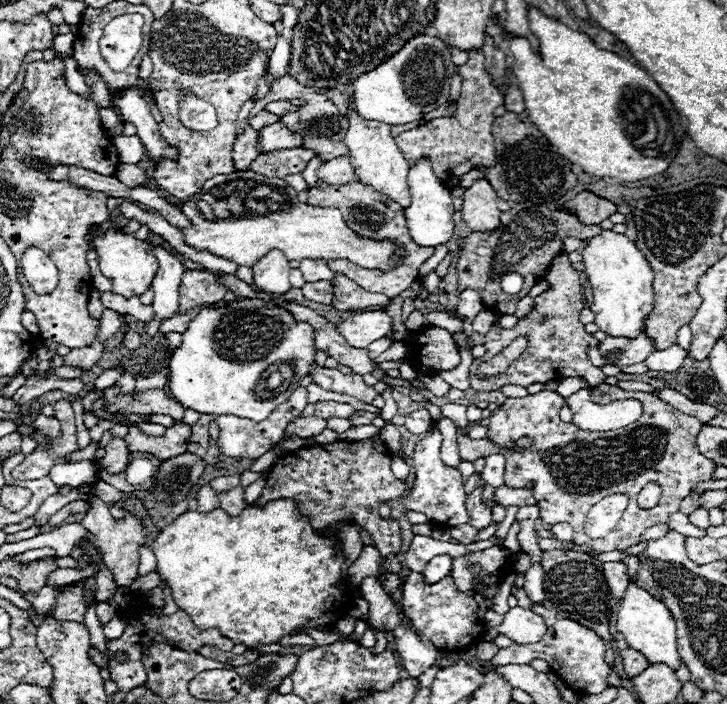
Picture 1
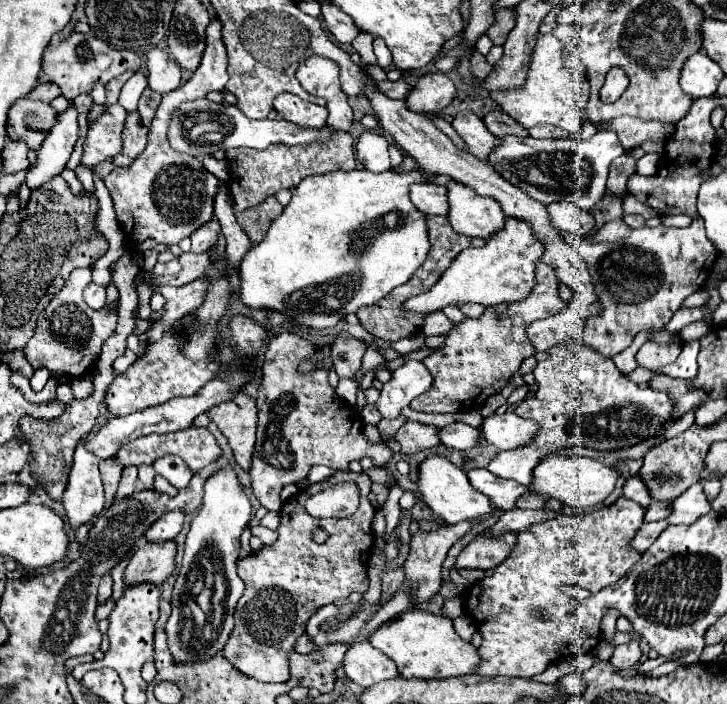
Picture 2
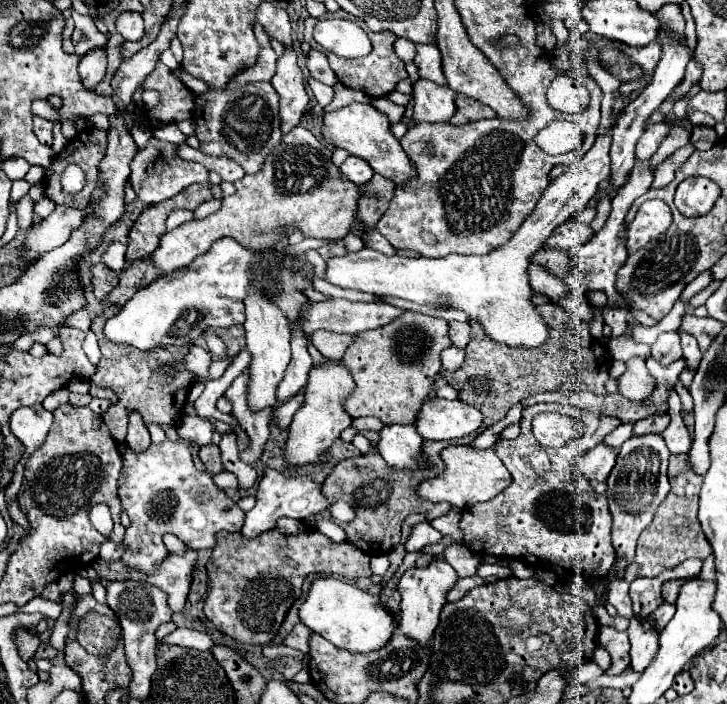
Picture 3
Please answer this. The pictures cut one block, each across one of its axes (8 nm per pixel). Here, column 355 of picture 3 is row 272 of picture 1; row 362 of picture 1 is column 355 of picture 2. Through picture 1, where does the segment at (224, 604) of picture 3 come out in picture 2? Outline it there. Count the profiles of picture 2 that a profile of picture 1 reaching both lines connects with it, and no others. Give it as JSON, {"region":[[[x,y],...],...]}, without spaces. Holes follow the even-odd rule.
{"region":[[[334,472],[330,478],[326,478],[324,482],[316,482],[310,484],[308,488],[300,490],[298,494],[294,494],[292,498],[288,498],[282,504],[280,510],[280,526],[278,526],[278,540],[270,546],[262,546],[258,552],[248,554],[244,560],[238,562],[238,576],[244,580],[246,590],[244,596],[240,598],[240,602],[236,604],[236,626],[234,632],[230,634],[230,640],[224,646],[224,656],[244,674],[254,676],[262,682],[286,682],[290,680],[290,664],[288,664],[288,654],[294,652],[294,644],[296,640],[306,632],[306,624],[308,620],[322,608],[332,604],[336,598],[346,598],[352,592],[366,592],[368,590],[368,558],[370,558],[370,550],[374,546],[374,532],[372,532],[372,518],[376,508],[370,504],[368,494],[370,494],[370,486],[372,480],[368,478],[366,472]],[[338,480],[354,480],[360,488],[360,506],[358,512],[348,516],[348,518],[312,518],[304,504],[308,500],[308,496],[320,492],[322,488],[328,488],[330,484],[336,484]],[[314,528],[324,528],[328,530],[330,538],[324,544],[316,544],[312,540],[312,532]]]}

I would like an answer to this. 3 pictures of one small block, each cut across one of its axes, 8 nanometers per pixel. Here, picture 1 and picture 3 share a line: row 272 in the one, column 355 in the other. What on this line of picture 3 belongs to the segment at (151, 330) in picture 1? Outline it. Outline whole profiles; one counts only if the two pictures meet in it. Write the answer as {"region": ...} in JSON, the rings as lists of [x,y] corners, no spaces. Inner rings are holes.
{"region":[[[348,156],[344,162],[342,162],[342,166],[340,166],[340,170],[342,170],[342,174],[348,178],[348,180],[352,180],[354,184],[368,184],[370,180],[372,180],[372,176],[374,176],[374,170],[370,168],[370,164],[366,162],[366,160],[362,160],[362,158],[354,158],[354,156]]]}

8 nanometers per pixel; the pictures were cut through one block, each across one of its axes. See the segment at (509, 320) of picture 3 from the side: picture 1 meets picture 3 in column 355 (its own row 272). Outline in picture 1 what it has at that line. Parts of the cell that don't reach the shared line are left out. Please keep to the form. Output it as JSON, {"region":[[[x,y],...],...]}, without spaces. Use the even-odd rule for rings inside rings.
{"region":[[[280,250],[268,252],[256,266],[252,266],[252,272],[254,272],[254,284],[266,292],[284,294],[292,288],[288,280],[290,266]]]}

